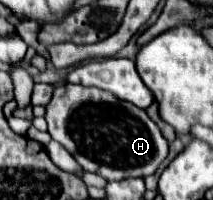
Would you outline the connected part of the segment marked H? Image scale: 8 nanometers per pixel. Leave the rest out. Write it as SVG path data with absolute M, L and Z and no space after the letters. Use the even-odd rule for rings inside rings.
M59 83L47 103L45 119L49 123L49 135L61 143L85 171L97 173L107 181L153 175L169 151L159 127L143 109L99 87Z

